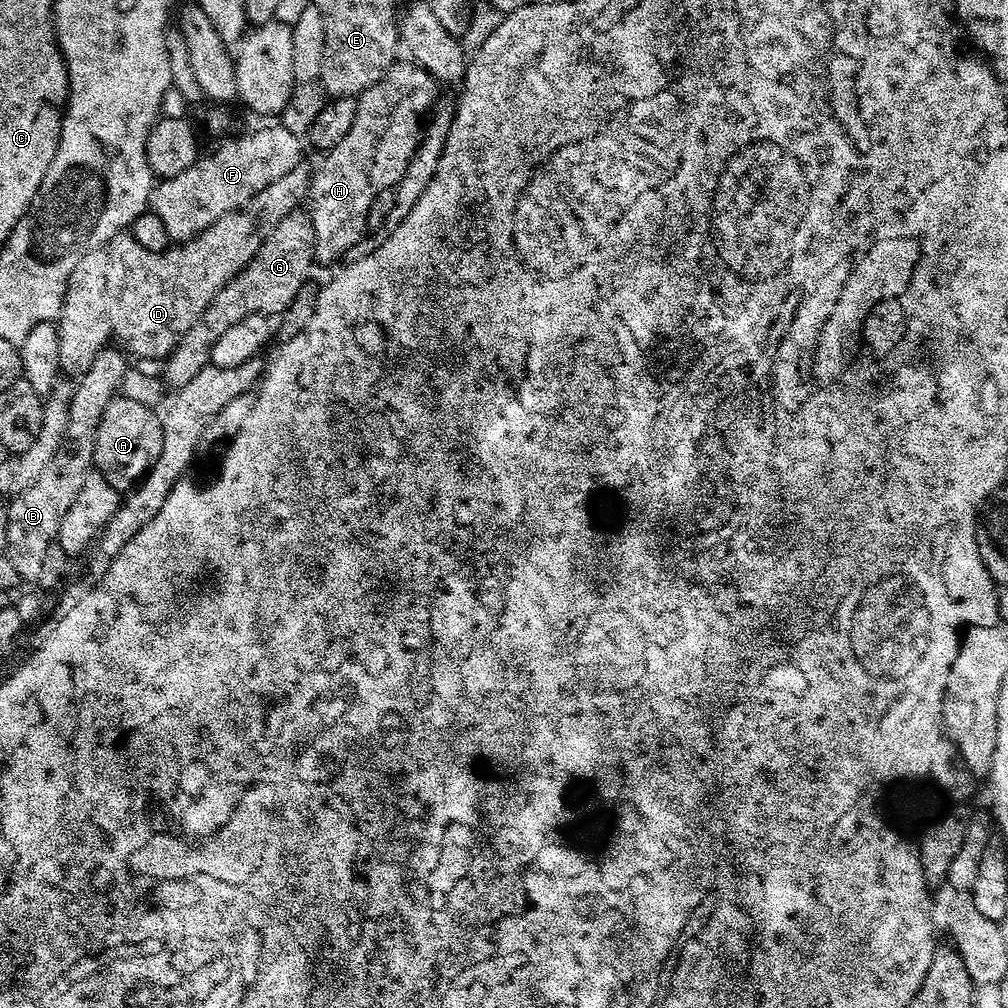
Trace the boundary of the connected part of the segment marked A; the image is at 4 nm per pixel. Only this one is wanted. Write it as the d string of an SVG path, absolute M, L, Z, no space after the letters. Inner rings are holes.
M117 394L102 414L94 443L93 465L110 486L128 490L141 481L162 449L163 422L156 408Z

